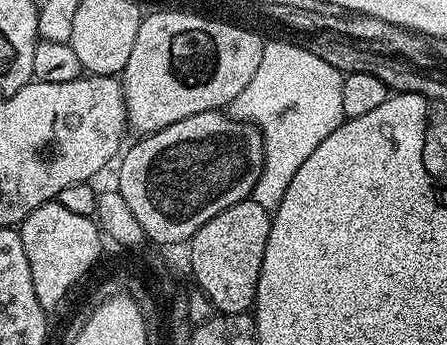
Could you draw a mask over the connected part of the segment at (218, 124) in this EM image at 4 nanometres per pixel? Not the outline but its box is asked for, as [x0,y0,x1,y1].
[117,109,263,245]

